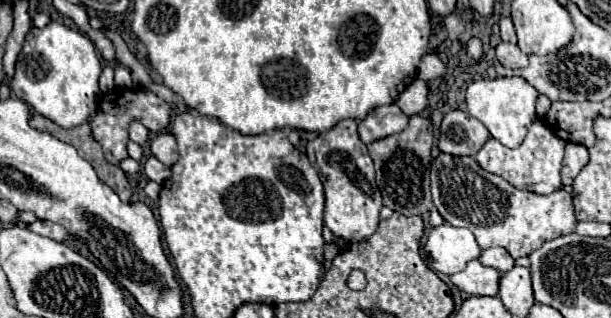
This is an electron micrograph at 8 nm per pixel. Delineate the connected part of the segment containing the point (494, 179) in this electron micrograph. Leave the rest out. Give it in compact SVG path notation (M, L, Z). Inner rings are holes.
M439 152L431 160L431 194L435 208L451 226L469 228L479 248L503 246L513 258L529 256L543 242L575 232L577 218L573 214L573 198L565 190L549 196L517 190L505 178L483 170L473 156L451 156Z

